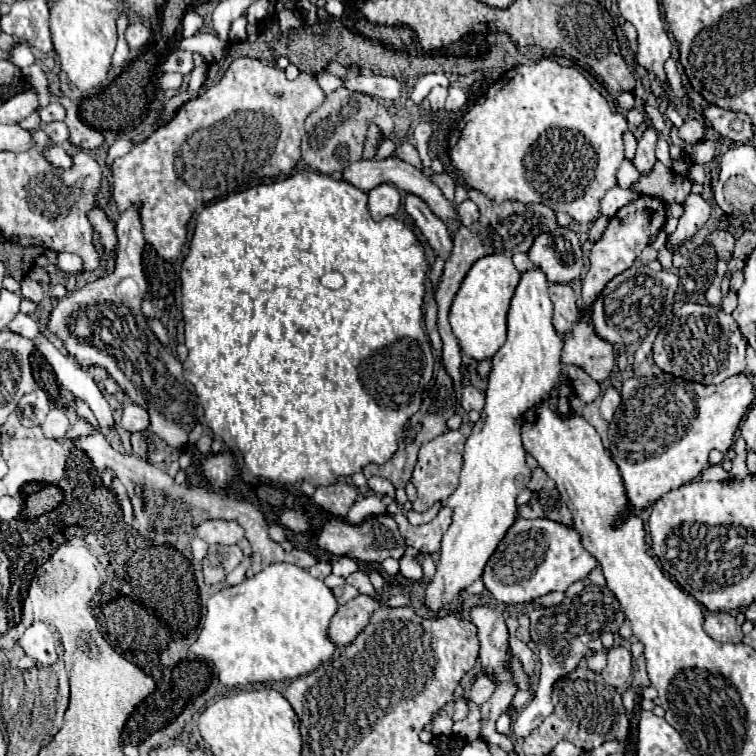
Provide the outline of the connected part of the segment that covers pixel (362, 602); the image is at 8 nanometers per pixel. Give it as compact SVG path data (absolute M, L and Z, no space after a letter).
M362 594L356 596L354 600L350 600L348 604L340 606L328 628L330 640L336 646L350 644L362 632L362 628L368 624L370 614L378 606L380 606L378 600L374 600L370 596L362 596Z

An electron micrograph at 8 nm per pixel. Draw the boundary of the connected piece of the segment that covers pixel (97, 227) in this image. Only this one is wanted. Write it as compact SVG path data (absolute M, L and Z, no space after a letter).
M94 206L94 208L88 212L88 220L90 220L90 224L92 224L92 228L94 228L96 236L98 236L98 242L100 242L100 246L102 246L104 254L108 254L108 256L116 254L116 244L118 244L118 240L116 240L114 224L112 224L112 220L108 218L108 214L106 214L100 206Z

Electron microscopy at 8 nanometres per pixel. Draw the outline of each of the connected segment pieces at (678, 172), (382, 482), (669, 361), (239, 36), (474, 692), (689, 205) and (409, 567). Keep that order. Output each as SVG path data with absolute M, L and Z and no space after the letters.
M682 152L676 160L672 160L672 168L670 168L670 174L674 178L686 178L686 174L690 172L692 168L692 160Z
M372 476L370 480L368 480L368 486L372 488L372 492L374 494L380 494L380 496L394 496L394 484L390 482L390 480L386 480L386 478L380 478L380 476Z
M682 304L654 342L654 362L668 374L702 384L720 384L746 370L746 340L736 320L716 306Z
M246 12L240 16L240 18L236 18L234 22L232 22L232 28L230 28L230 42L240 42L240 40L246 40Z
M480 674L480 676L474 680L474 684L470 686L468 698L470 698L472 702L476 702L478 706L482 706L482 704L492 696L494 686L496 686L496 684L494 684L486 674Z
M690 193L685 200L683 215L679 218L676 230L669 235L672 244L686 244L710 218L710 204L700 194Z
M406 556L400 560L400 574L418 582L418 580L422 580L422 566L418 562L414 562L412 556Z

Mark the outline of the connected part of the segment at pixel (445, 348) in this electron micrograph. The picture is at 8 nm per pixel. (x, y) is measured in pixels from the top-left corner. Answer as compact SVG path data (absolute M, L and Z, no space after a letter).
M470 188L468 190L470 200L474 200L480 206L480 220L472 226L462 226L454 238L452 238L452 250L450 256L444 264L444 272L438 284L438 292L436 292L436 304L438 304L438 332L442 338L442 364L446 368L446 372L450 374L450 378L454 380L454 384L462 382L462 354L460 354L460 346L458 340L454 338L450 324L448 324L448 312L452 306L452 300L458 292L458 288L462 286L462 280L466 278L466 272L470 270L470 264L474 264L474 260L480 260L482 256L488 254L504 254L504 256L514 256L516 252L528 252L532 246L532 240L542 234L542 232L550 232L554 230L556 218L554 212L544 206L544 204L520 204L520 202L492 202L486 196L482 196L482 192Z

